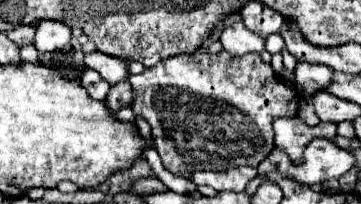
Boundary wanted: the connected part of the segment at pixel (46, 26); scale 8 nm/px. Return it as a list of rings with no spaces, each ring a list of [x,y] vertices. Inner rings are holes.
[[[41,20],[35,34],[35,48],[45,54],[53,50],[63,50],[71,42],[71,28],[63,22],[53,20]]]

